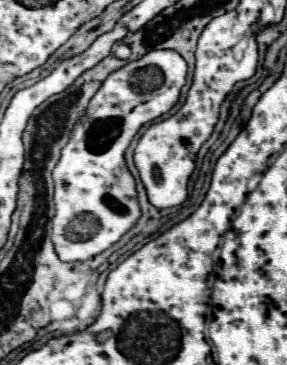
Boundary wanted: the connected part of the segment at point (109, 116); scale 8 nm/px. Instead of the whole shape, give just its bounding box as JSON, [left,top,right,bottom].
[51,49,187,261]

